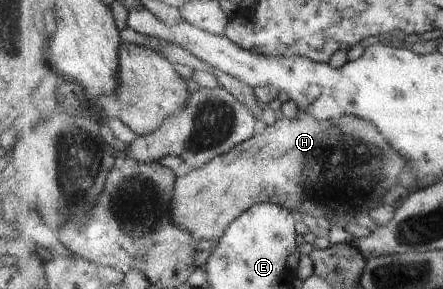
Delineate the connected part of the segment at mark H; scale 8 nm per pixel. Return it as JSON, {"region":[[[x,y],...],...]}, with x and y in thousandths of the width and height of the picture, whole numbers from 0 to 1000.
{"region":[[[677,381],[668,408],[641,405],[616,436],[591,439],[564,488],[485,547],[467,574],[409,592],[395,637],[391,761],[400,782],[427,796],[449,834],[494,834],[571,713],[623,702],[661,737],[675,740],[688,727],[713,754],[734,747],[761,782],[788,782],[806,772],[815,740],[833,744],[842,720],[865,709],[869,678],[901,640],[901,609],[916,588],[914,547],[883,498],[874,498],[869,464],[856,450],[856,436],[847,436],[847,422],[788,401],[756,415],[716,415],[702,388]]]}

